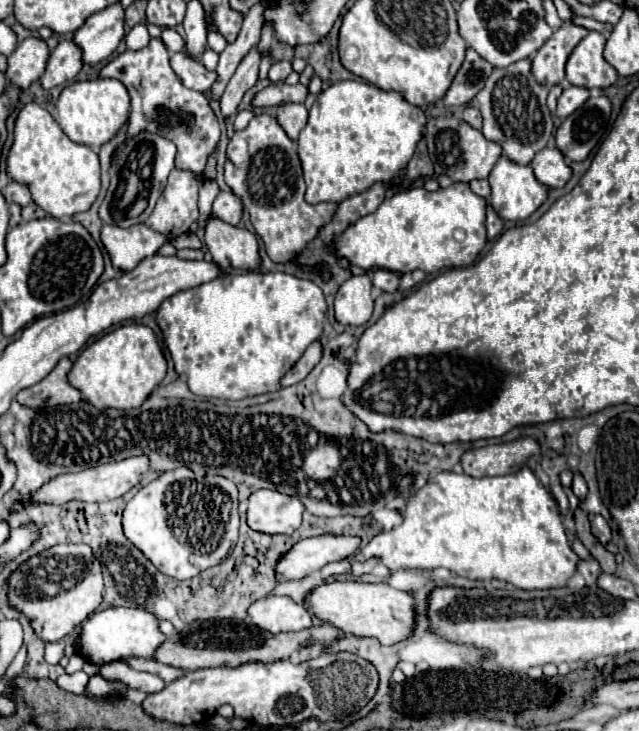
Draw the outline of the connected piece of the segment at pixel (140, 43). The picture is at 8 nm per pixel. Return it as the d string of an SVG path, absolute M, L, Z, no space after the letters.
M136 24L128 34L126 34L126 46L128 50L140 50L148 44L150 36L148 36L148 30L146 30L146 24Z

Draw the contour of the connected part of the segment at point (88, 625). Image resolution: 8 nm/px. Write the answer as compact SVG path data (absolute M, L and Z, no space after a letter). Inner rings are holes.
M108 608L102 612L94 612L84 620L82 636L80 636L80 654L86 656L88 662L100 666L112 660L120 660L124 656L142 656L152 658L154 650L166 640L166 636L158 628L158 618L144 608Z

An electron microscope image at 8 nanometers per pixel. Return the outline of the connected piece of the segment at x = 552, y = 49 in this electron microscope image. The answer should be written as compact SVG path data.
M566 22L550 36L550 40L532 58L532 74L540 84L554 86L564 82L566 56L570 56L574 44L578 44L578 40L586 36L586 32L588 32L586 28Z

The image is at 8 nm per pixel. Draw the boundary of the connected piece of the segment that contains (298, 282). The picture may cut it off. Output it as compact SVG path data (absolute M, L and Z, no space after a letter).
M286 272L228 274L166 298L162 302L162 312L160 308L154 312L176 374L186 378L188 388L196 396L222 400L242 400L248 396L280 390L282 376L298 362L306 346L322 336L324 316L324 292L312 280L304 280Z

